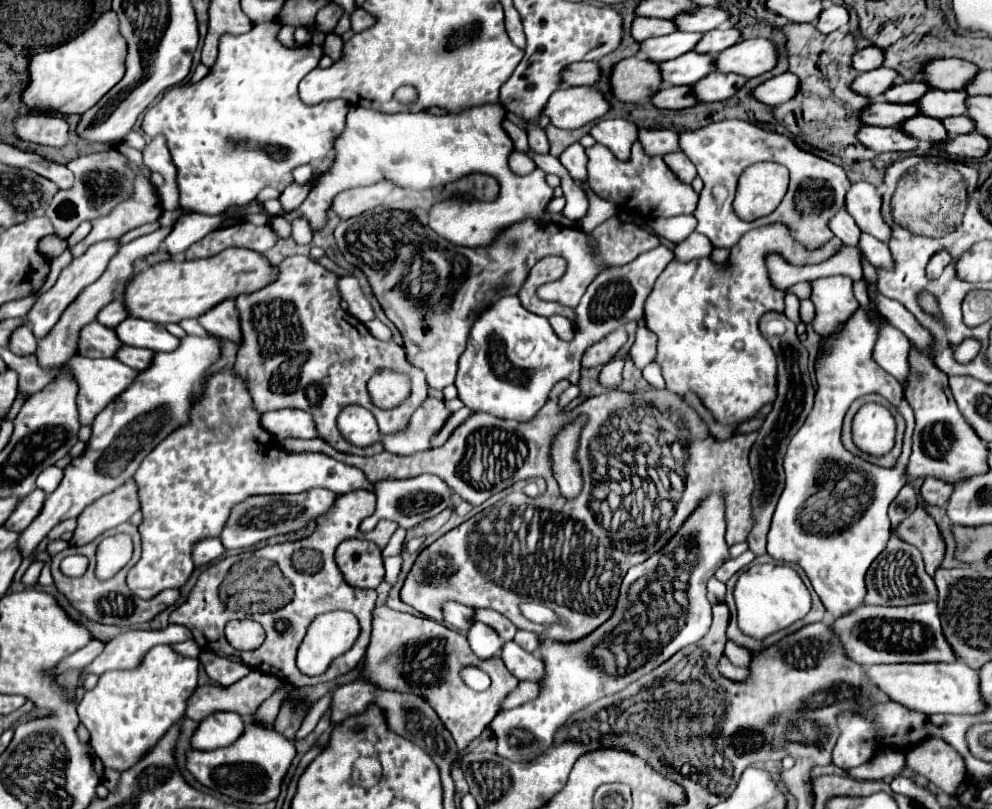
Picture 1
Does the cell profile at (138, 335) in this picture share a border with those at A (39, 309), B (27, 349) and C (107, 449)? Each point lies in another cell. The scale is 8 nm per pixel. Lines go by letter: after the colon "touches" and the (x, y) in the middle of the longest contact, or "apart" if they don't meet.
A: apart
B: apart
C: touches (170, 351)

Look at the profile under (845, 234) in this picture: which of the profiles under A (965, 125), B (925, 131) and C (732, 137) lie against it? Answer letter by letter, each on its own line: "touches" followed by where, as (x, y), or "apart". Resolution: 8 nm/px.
A: apart
B: apart
C: touches (831, 218)

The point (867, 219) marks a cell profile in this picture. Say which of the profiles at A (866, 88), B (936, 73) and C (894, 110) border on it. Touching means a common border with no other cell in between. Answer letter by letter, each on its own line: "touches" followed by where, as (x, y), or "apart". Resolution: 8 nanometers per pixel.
A: apart
B: apart
C: apart

